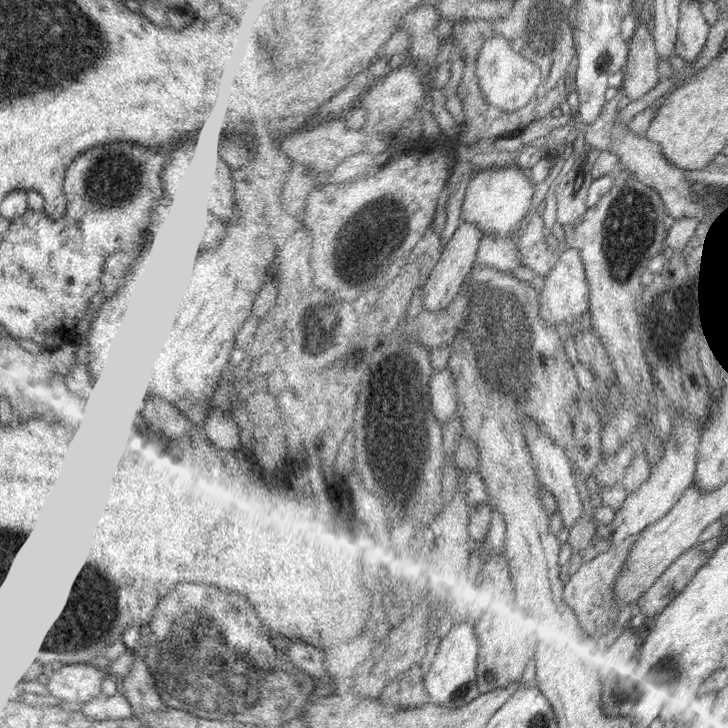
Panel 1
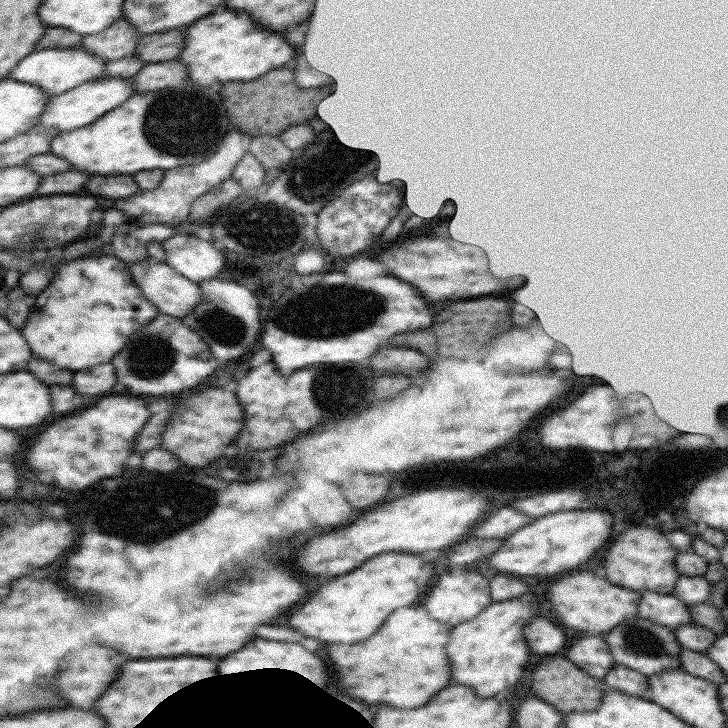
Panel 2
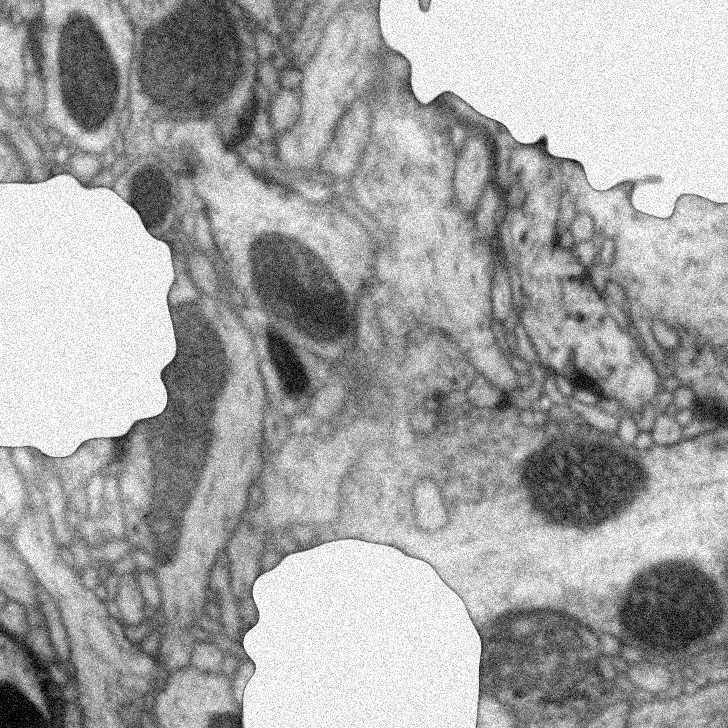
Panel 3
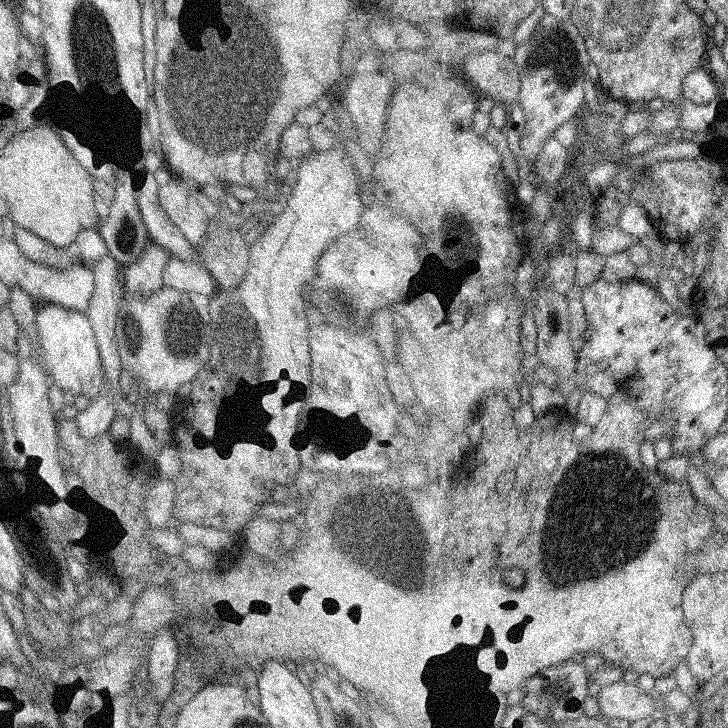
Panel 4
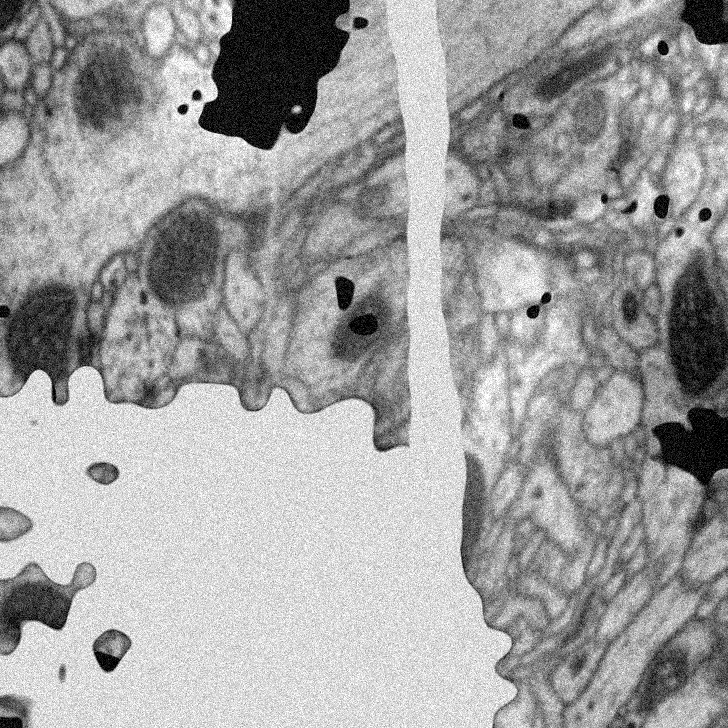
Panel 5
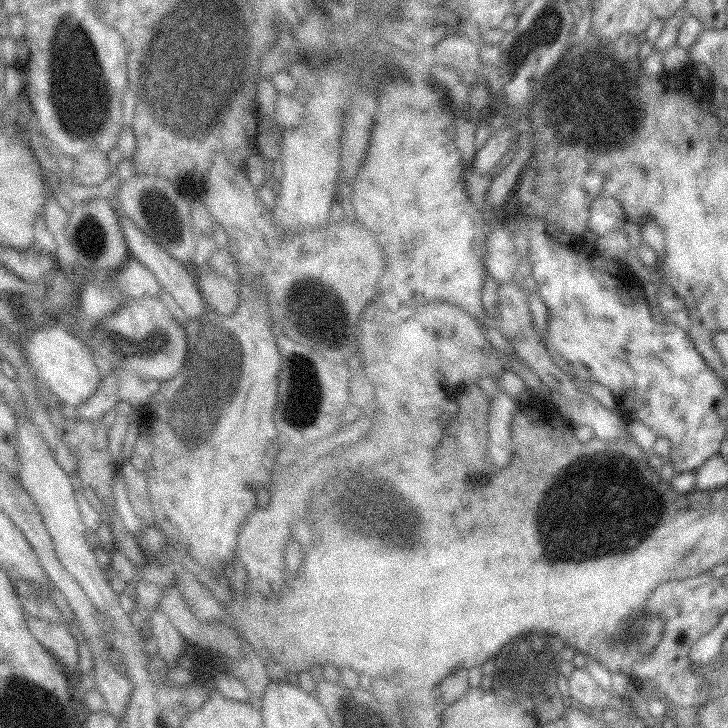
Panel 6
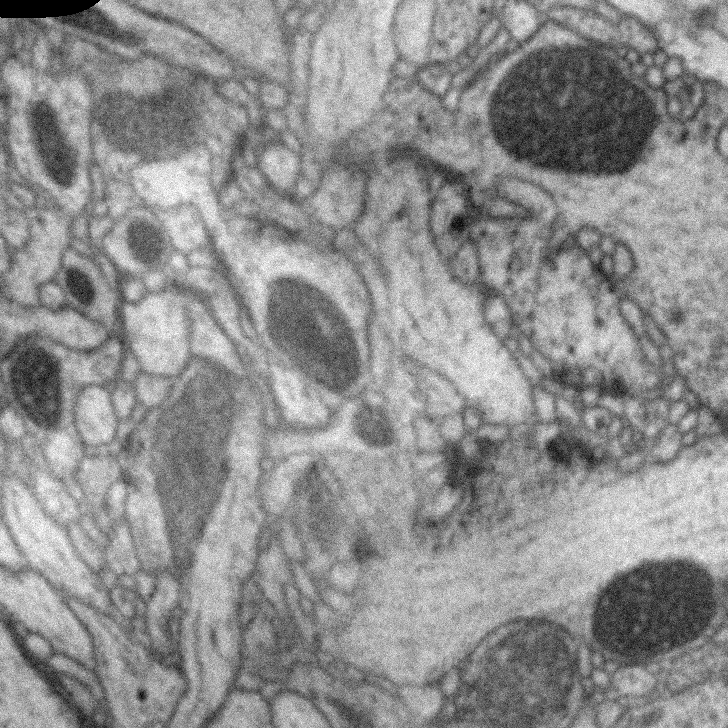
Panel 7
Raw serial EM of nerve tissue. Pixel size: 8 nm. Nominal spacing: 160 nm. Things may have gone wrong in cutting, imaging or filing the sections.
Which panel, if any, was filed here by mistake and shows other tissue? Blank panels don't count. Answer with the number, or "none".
2

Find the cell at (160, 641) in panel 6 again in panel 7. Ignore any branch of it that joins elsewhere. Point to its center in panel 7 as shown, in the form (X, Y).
(159, 606)

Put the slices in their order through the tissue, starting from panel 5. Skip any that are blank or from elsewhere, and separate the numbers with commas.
5, 1, 7, 3, 6, 4

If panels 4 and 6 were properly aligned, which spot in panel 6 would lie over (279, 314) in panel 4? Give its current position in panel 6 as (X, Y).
(258, 323)

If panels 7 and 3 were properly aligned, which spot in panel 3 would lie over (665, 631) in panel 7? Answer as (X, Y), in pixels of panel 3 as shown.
(691, 631)

